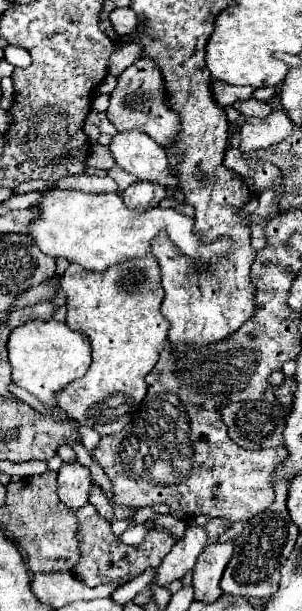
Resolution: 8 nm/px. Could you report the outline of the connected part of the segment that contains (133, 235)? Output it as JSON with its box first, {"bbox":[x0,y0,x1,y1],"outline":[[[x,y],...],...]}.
{"bbox":[28,190,232,270],"outline":[[[44,190],[40,200],[34,204],[38,210],[38,218],[28,226],[30,236],[38,244],[38,248],[54,258],[66,258],[68,262],[76,262],[86,270],[106,270],[112,264],[144,258],[150,252],[152,238],[166,230],[170,240],[190,258],[206,264],[212,256],[226,254],[232,248],[232,240],[228,236],[216,240],[210,246],[204,246],[196,234],[192,232],[194,220],[172,210],[154,206],[148,210],[130,210],[120,194],[92,194],[82,190]]]}

